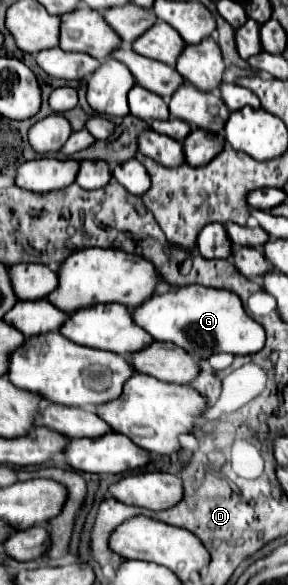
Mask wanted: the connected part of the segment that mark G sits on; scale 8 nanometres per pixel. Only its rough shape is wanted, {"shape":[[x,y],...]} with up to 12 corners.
{"shape":[[179,286],[133,310],[207,360],[257,354],[265,330],[231,290]]}

